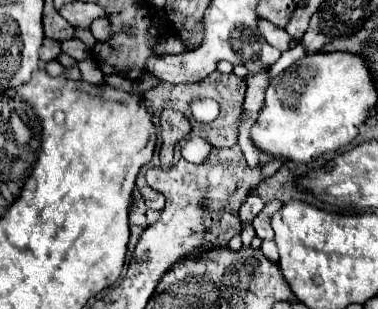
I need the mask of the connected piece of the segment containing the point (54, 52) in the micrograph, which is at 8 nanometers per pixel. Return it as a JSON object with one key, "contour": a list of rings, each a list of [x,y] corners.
{"contour":[[[45,38],[39,51],[39,57],[43,62],[49,62],[57,58],[62,51],[60,49],[60,42]]]}

